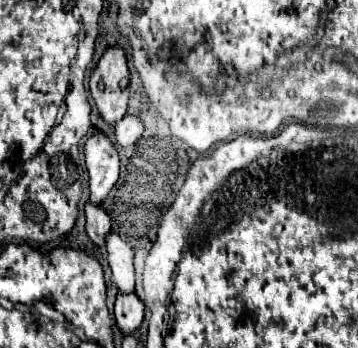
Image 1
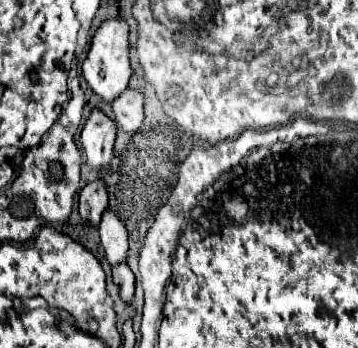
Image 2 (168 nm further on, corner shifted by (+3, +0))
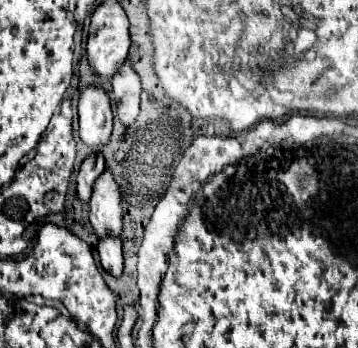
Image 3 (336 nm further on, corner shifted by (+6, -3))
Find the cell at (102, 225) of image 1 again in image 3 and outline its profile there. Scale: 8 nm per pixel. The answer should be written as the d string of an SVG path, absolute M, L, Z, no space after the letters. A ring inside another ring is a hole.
M98 151L98 153L90 153L82 165L80 165L80 171L78 171L78 197L82 201L88 201L90 195L92 195L92 185L94 181L100 177L100 173L104 171L104 155Z

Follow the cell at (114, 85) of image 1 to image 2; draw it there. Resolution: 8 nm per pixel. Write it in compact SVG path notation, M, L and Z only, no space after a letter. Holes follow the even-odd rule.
M107 20L99 26L99 30L93 36L91 50L83 62L83 76L89 84L89 88L103 98L105 102L117 100L117 94L121 94L127 88L129 76L131 76L131 66L129 66L129 40L127 40L129 28L121 20Z

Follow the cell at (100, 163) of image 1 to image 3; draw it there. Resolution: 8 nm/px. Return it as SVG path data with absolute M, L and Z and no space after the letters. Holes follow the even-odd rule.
M88 85L78 99L80 137L86 145L104 145L112 133L112 105L108 93L96 85Z

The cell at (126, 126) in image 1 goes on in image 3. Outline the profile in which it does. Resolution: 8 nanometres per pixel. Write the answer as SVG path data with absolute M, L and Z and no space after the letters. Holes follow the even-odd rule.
M130 59L118 67L112 81L112 93L118 103L118 117L124 125L132 125L140 107L140 77L134 71Z

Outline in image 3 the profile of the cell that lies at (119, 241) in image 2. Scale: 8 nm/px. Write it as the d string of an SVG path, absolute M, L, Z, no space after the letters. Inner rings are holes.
M110 169L96 179L90 197L90 223L98 237L106 233L122 233L122 207L120 207L120 189L112 177Z

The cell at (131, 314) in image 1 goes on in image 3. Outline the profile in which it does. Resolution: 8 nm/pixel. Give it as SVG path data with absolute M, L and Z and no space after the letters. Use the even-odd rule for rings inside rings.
M106 235L106 239L98 241L98 255L104 271L114 277L122 275L122 241L114 239L114 235Z

